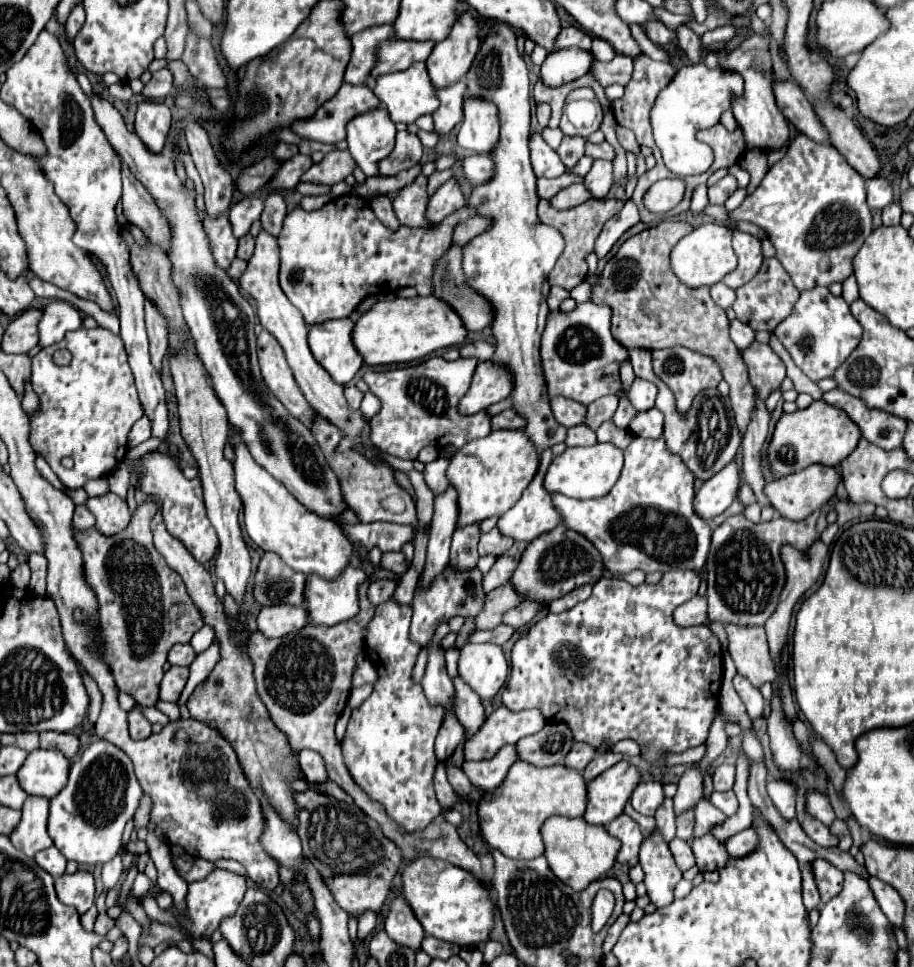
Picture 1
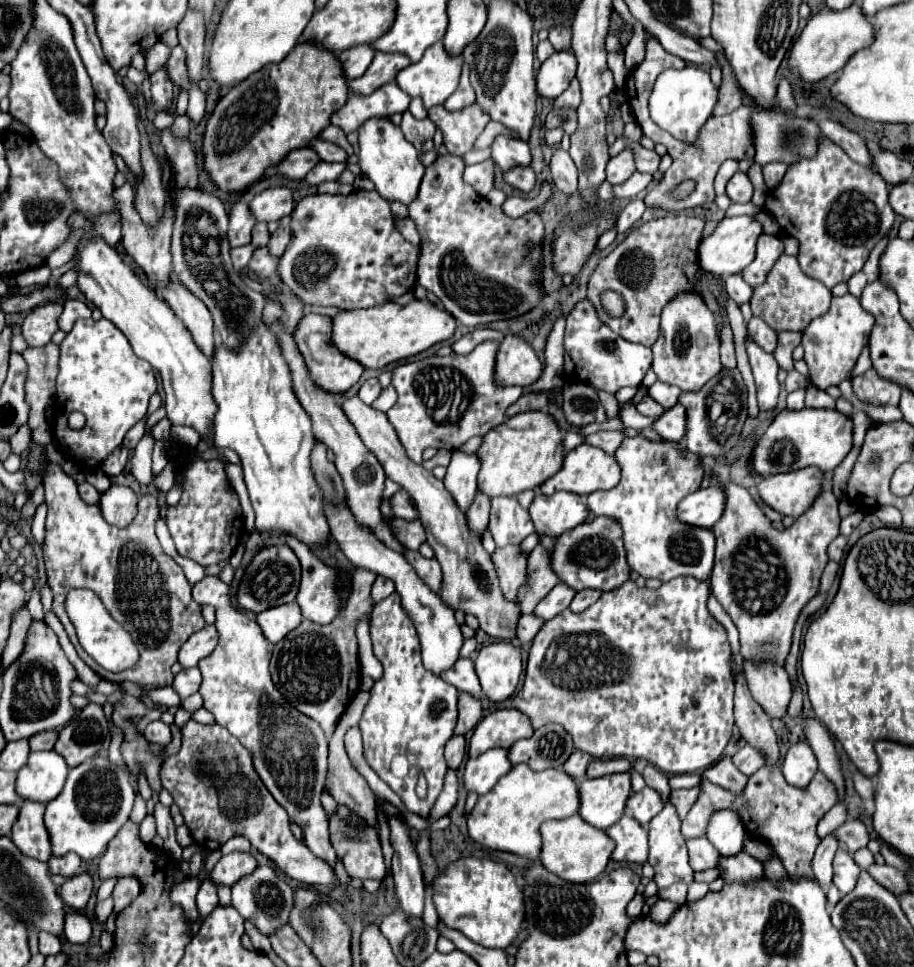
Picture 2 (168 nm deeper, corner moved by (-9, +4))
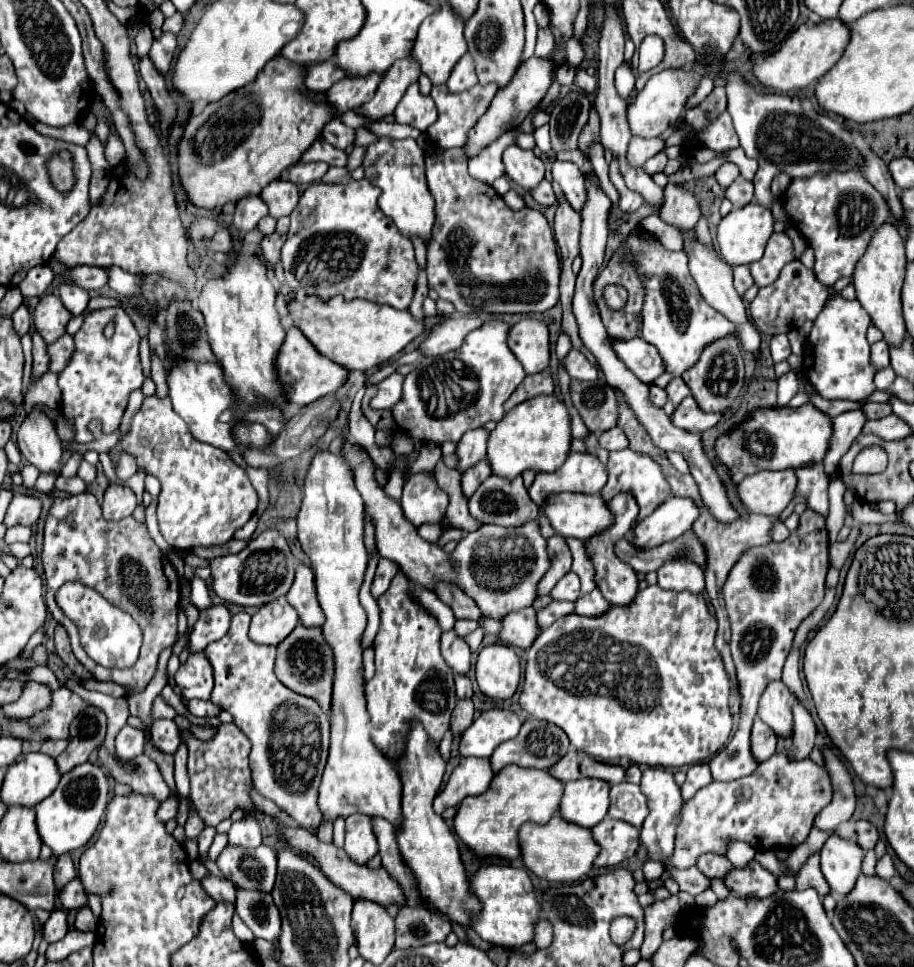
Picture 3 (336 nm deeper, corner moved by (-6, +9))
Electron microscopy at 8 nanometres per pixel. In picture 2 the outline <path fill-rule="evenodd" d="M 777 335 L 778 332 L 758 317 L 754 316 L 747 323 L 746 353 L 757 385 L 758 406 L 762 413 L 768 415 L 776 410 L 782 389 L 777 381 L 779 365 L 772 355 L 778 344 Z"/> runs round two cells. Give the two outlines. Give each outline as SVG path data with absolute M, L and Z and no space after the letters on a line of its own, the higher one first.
M753 317L749 323L747 323L747 336L756 342L756 345L761 347L763 351L769 354L773 354L777 346L777 335L778 332L771 329L769 325L758 319L758 317Z
M746 338L746 353L751 365L755 385L757 385L757 401L762 413L773 414L778 404L778 397L782 386L777 381L779 365L774 355L766 353L753 342Z

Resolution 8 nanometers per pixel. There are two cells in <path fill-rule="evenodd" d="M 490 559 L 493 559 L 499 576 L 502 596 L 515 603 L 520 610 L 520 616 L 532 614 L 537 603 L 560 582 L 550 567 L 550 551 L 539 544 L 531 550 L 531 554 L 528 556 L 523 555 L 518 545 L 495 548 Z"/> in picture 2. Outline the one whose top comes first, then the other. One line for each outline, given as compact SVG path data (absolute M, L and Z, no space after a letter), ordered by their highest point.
M538 544L528 554L526 582L520 587L514 601L520 616L532 614L537 603L559 582L550 567L550 551Z
M509 545L503 548L495 548L490 559L493 559L499 576L502 596L508 601L516 601L517 592L520 592L520 587L526 582L528 556L523 555L518 545Z

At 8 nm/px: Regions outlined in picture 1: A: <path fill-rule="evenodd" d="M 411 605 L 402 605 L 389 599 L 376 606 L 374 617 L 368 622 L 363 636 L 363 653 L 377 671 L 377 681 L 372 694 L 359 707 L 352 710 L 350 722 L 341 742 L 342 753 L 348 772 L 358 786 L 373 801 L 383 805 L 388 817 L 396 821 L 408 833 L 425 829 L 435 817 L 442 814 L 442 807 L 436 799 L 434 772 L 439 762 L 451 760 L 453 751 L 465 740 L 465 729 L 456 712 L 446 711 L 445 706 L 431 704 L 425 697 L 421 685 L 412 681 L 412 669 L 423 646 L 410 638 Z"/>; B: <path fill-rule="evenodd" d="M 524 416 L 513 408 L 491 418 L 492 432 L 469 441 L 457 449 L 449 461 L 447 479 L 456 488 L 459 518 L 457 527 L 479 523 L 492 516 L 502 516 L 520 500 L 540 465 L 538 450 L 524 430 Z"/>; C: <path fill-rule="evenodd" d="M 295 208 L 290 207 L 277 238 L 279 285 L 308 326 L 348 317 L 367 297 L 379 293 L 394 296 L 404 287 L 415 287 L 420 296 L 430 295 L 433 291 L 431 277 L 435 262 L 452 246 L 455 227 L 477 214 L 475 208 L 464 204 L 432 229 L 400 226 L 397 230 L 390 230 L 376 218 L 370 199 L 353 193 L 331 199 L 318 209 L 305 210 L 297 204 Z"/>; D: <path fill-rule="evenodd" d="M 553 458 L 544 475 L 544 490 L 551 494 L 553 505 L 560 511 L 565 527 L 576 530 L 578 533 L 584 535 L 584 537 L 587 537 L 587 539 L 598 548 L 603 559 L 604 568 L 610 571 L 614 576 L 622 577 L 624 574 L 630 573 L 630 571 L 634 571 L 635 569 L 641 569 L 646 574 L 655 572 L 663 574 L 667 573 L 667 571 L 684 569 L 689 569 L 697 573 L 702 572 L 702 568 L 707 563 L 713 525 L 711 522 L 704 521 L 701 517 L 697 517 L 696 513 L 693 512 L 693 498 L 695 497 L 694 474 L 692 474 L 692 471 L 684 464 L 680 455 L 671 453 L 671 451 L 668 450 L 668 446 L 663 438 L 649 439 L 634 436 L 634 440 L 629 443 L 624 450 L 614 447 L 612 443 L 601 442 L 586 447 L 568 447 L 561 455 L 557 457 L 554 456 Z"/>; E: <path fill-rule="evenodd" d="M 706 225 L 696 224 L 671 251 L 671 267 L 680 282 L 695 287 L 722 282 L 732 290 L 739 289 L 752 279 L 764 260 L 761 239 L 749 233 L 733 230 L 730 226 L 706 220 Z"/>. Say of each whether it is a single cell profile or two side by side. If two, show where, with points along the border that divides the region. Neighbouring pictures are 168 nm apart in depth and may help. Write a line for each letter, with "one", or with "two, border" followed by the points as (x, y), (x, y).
A: two, border (446, 711), (434, 739), (435, 756), (439, 761)
B: two, border (522, 428), (496, 428), (493, 430)
C: one
D: two, border (624, 450), (621, 471), (607, 493), (584, 499), (556, 492), (551, 494)
E: two, border (734, 230), (732, 234), (732, 247), (736, 255), (737, 265), (721, 281)

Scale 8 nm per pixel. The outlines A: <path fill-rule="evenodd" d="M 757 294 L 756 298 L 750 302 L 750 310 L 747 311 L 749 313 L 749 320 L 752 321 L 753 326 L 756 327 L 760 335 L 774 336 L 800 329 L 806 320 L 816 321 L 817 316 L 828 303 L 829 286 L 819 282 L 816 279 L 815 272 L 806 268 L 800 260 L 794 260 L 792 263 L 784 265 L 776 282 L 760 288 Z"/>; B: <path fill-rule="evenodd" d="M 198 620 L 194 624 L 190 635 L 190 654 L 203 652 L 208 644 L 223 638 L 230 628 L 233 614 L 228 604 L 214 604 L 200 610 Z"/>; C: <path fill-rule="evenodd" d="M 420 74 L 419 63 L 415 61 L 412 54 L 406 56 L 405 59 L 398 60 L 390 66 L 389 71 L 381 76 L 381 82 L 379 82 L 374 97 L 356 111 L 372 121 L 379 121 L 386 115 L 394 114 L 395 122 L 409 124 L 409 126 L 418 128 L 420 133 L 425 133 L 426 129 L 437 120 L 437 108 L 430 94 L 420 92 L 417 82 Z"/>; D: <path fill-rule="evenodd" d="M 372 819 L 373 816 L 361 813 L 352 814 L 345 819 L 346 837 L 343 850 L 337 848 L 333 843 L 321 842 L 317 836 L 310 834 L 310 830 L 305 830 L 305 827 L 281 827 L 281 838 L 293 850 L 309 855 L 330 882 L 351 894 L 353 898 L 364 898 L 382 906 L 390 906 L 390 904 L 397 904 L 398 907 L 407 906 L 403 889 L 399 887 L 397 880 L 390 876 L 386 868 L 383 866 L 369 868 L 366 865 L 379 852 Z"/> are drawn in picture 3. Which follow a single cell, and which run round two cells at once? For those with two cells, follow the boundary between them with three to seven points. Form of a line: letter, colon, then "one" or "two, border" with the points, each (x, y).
A: one
B: one
C: two, border (416, 82), (414, 81), (405, 90), (397, 102), (393, 113)
D: two, border (343, 848), (352, 858), (359, 863), (365, 864)

